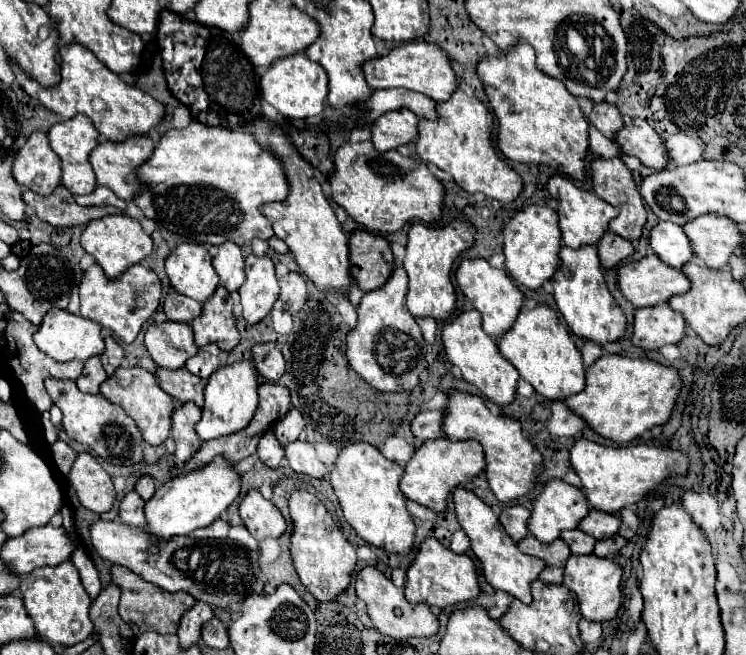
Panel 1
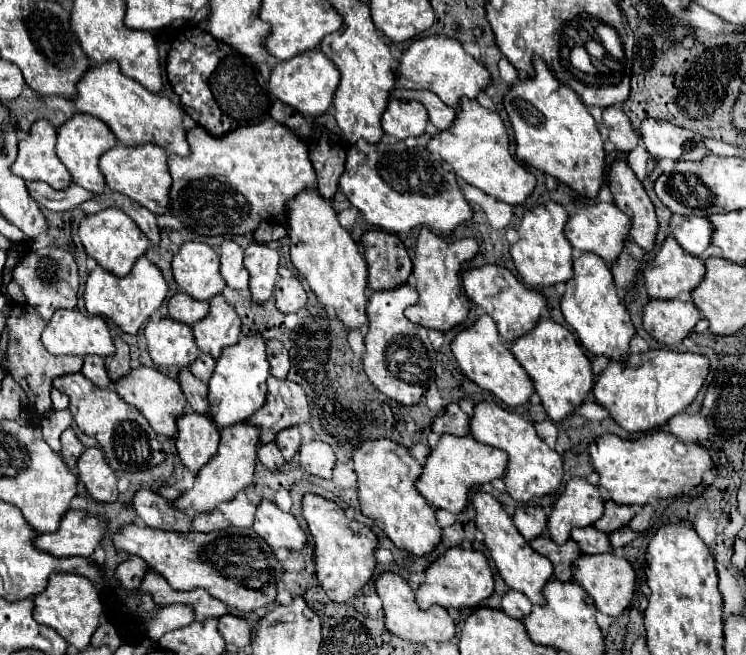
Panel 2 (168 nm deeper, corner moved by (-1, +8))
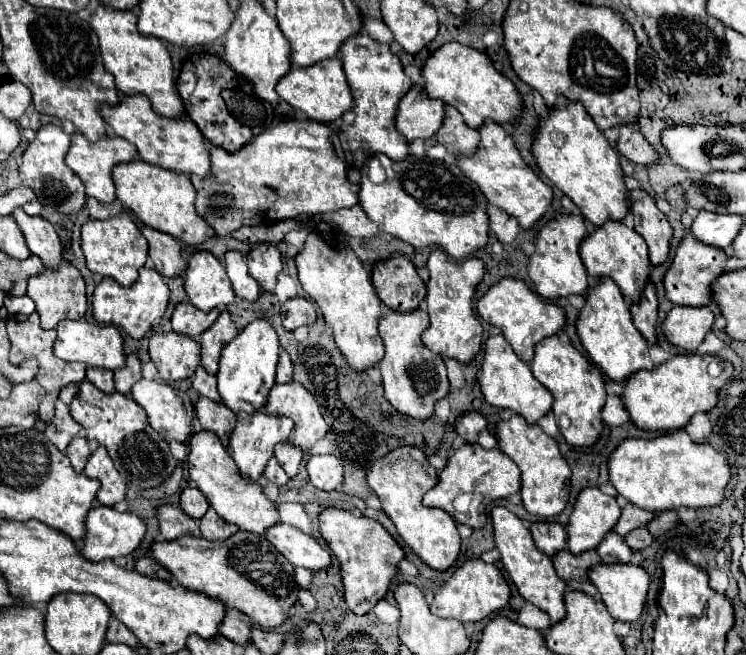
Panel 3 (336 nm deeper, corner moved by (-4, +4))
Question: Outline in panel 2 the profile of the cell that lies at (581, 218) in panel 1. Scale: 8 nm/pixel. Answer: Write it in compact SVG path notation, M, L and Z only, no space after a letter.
M575 199L573 205L575 205L575 211L569 215L569 221L565 225L565 235L567 235L569 243L577 251L597 253L607 263L615 261L623 249L623 241L625 241L629 227L631 227L629 217L613 203L601 203L601 201L591 203L589 199Z

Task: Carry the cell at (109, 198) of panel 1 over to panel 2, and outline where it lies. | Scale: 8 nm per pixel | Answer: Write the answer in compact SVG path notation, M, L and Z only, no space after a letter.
M33 181L33 183L27 183L27 189L31 193L31 197L45 209L49 211L67 211L67 209L73 209L77 205L81 205L83 201L87 199L93 199L95 195L81 189L79 185L71 183L67 189L53 189L45 183L39 183L39 181Z

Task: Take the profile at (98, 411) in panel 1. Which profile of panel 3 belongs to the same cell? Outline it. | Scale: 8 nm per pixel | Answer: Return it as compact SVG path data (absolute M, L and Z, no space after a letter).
M84 381L80 385L80 393L70 403L70 413L82 425L82 429L86 429L88 441L96 441L98 445L106 447L124 483L150 489L162 485L174 473L178 463L174 461L168 443L150 427L144 409L136 405L132 397L126 397L118 391L108 395L90 381Z

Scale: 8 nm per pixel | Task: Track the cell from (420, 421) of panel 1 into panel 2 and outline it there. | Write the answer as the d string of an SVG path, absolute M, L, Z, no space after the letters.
M455 401L445 405L445 411L433 419L431 431L437 435L451 433L451 435L467 435L469 433L469 417L459 409Z

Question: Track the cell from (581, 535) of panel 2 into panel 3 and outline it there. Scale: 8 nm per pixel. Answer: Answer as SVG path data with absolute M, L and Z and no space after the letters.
M610 531L602 539L602 543L598 545L596 551L600 553L604 563L606 563L606 559L616 561L616 563L630 563L630 557L632 557L632 549L628 549L626 541L618 533L614 533L614 531Z

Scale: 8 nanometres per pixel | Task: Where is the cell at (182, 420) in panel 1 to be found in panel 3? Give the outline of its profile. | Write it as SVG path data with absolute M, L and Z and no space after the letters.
M200 431L190 437L190 453L188 453L188 473L190 479L198 485L198 489L206 495L210 507L222 515L224 521L242 527L244 531L264 535L266 529L278 525L282 519L278 515L276 505L264 495L260 483L252 479L240 479L238 467L234 465L228 451L222 447L220 439L214 433Z

